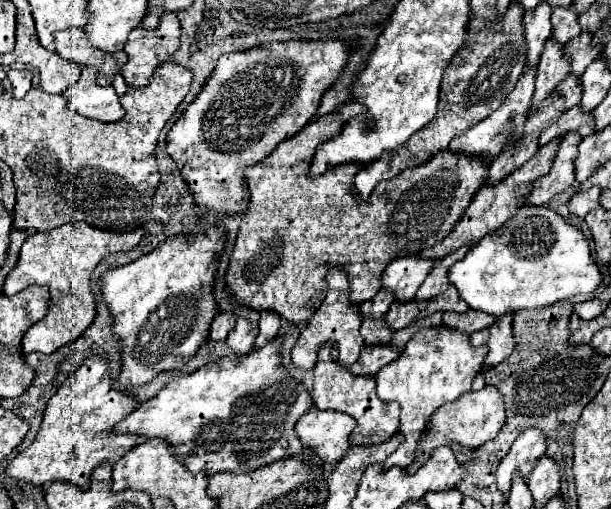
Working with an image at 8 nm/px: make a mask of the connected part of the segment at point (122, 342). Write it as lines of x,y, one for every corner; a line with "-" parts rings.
211,228
195,238
169,238
153,252
101,276
99,288
113,318
111,330
119,338
121,374
117,382
121,388
141,386
161,372
179,370
197,354
217,314
213,280
223,244
225,232
219,228

